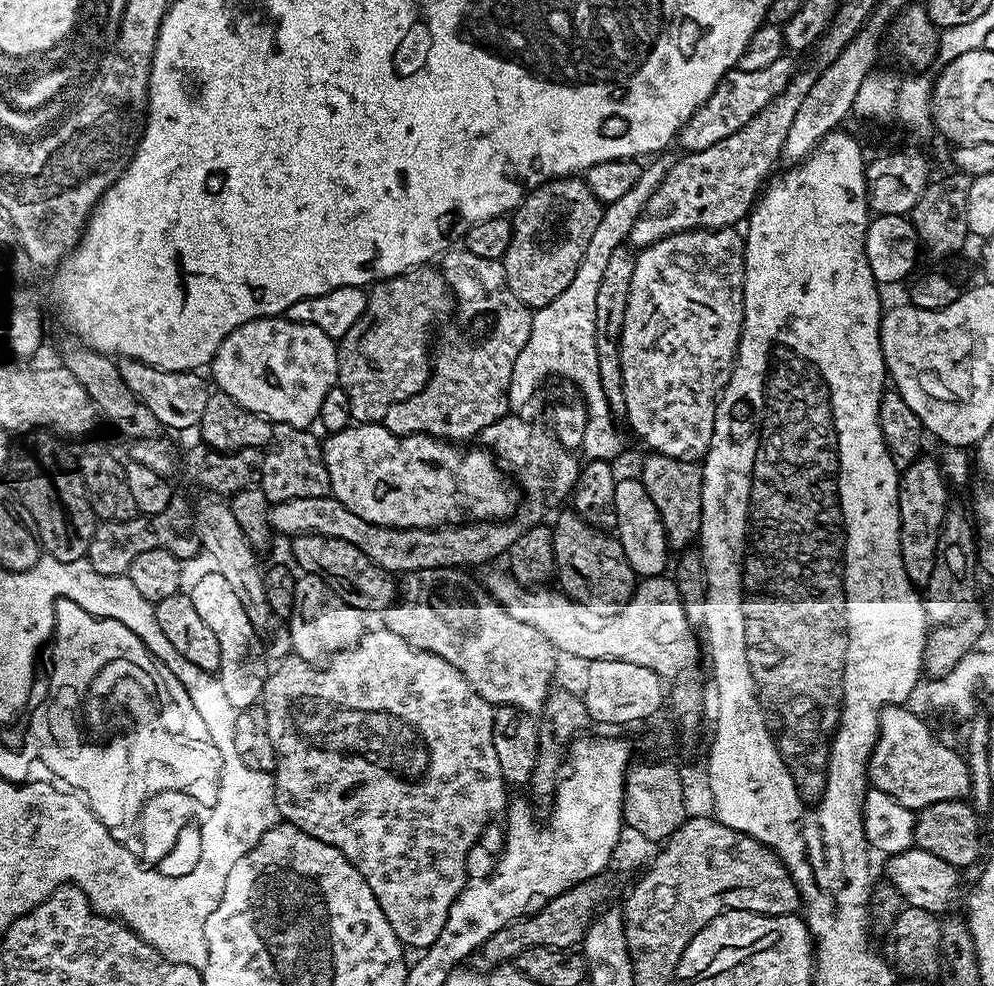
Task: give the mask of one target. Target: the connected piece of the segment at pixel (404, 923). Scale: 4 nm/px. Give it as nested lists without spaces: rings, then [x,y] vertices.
[[[377,626],[376,629],[365,631],[364,636],[352,648],[347,648],[345,652],[338,652],[335,656],[331,657],[323,666],[317,666],[313,661],[303,660],[298,655],[289,654],[279,661],[269,671],[266,682],[264,683],[264,694],[262,697],[262,707],[266,714],[266,726],[270,726],[270,742],[272,749],[276,751],[276,762],[274,765],[274,779],[276,782],[276,808],[279,810],[281,817],[287,823],[292,824],[295,828],[301,828],[306,834],[310,834],[314,838],[318,838],[322,842],[326,842],[330,846],[334,846],[340,851],[348,861],[353,864],[355,868],[362,874],[362,878],[370,886],[370,890],[378,898],[378,906],[382,906],[382,910],[386,914],[386,922],[390,922],[390,926],[394,930],[394,934],[400,939],[401,945],[407,946],[409,949],[420,948],[419,950],[427,950],[433,942],[438,938],[438,934],[442,930],[444,923],[448,918],[448,912],[454,902],[458,898],[464,885],[470,879],[468,873],[468,855],[472,852],[472,847],[476,844],[476,839],[484,832],[484,827],[495,818],[496,815],[505,811],[506,805],[509,803],[510,795],[508,796],[509,789],[506,787],[506,781],[502,773],[498,770],[491,770],[492,772],[467,772],[467,768],[476,768],[479,764],[491,765],[495,761],[496,755],[494,754],[494,734],[492,727],[494,726],[494,708],[493,705],[486,702],[486,698],[482,698],[470,686],[470,682],[466,682],[466,678],[454,666],[450,666],[450,662],[446,662],[442,658],[438,658],[429,652],[423,652],[417,648],[412,648],[410,642],[406,642],[406,638],[400,638],[398,634],[391,632],[389,628]]]

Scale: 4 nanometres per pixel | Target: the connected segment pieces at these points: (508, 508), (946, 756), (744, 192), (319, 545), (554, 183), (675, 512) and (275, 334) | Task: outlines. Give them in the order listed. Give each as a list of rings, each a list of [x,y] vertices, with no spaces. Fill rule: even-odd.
[[[383,423],[379,424],[357,424],[344,428],[340,432],[333,432],[323,441],[324,461],[326,462],[326,470],[330,478],[330,486],[332,487],[331,495],[335,496],[342,506],[346,506],[347,510],[353,511],[359,518],[365,519],[366,522],[377,524],[383,528],[438,528],[447,525],[449,522],[456,522],[461,519],[460,515],[465,512],[468,518],[473,521],[477,520],[503,520],[511,517],[514,512],[512,508],[512,492],[508,489],[508,484],[504,481],[505,473],[502,471],[501,465],[494,459],[493,453],[488,450],[480,450],[484,452],[463,452],[463,447],[457,446],[455,443],[442,440],[434,436],[395,436],[390,434],[390,430],[386,430]]]
[[[888,704],[880,714],[880,734],[868,761],[871,787],[919,812],[934,802],[959,800],[970,791],[967,759],[935,740],[929,726],[905,705]]]
[[[797,71],[782,94],[778,94],[754,118],[750,118],[742,130],[730,134],[730,138],[722,138],[722,142],[714,142],[714,146],[706,150],[681,155],[681,160],[669,167],[658,190],[650,194],[650,200],[630,230],[627,243],[639,250],[648,248],[662,238],[690,232],[694,228],[730,228],[739,225],[739,220],[741,223],[751,212],[752,205],[773,171],[771,168],[775,166],[776,159],[781,159],[786,134],[790,134],[790,126],[794,126],[794,118],[802,107],[802,98],[810,94],[810,86],[814,86],[816,77],[815,71]]]
[[[307,534],[293,535],[290,542],[292,542],[292,556],[296,559],[295,567],[301,573],[322,578],[326,586],[330,586],[330,590],[334,590],[334,594],[342,598],[342,602],[354,606],[359,612],[380,614],[385,608],[396,603],[398,584],[393,573],[372,563],[372,560],[366,558],[366,554],[362,554],[357,546],[340,541],[338,538]]]
[[[579,175],[558,176],[531,189],[521,200],[520,205],[511,213],[512,237],[510,247],[502,261],[506,270],[506,282],[514,294],[530,309],[538,309],[554,302],[570,282],[574,282],[574,274],[578,274],[578,266],[586,254],[586,246],[590,246],[590,238],[594,238],[594,230],[598,230],[598,222],[602,218],[604,208],[596,195],[590,190],[587,179]]]
[[[652,452],[640,464],[638,479],[646,490],[650,502],[660,515],[669,549],[683,550],[700,535],[702,526],[702,478],[703,467],[694,460],[679,460],[661,452]]]
[[[263,316],[261,320],[251,320],[238,326],[224,339],[214,354],[210,371],[216,379],[215,387],[234,398],[238,406],[265,416],[273,425],[289,424],[295,428],[311,429],[322,410],[322,398],[326,398],[326,394],[337,387],[340,379],[337,347],[337,341],[318,330],[318,326],[299,324],[280,316]]]

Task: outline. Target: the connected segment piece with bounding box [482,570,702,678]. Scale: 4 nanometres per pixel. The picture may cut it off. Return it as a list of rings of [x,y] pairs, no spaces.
[[[504,570],[483,577],[482,583],[512,618],[542,630],[557,653],[577,656],[581,662],[634,662],[634,666],[646,666],[646,670],[654,670],[654,674],[669,678],[699,662],[702,644],[696,641],[697,629],[686,618],[675,579],[668,577],[667,580],[666,577],[661,574],[641,579],[632,597],[611,614],[589,612],[577,600],[565,596],[563,591],[551,592],[548,586],[522,585]]]

